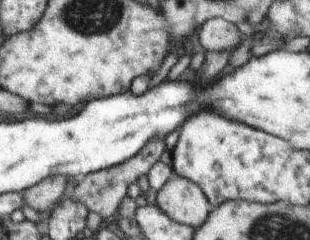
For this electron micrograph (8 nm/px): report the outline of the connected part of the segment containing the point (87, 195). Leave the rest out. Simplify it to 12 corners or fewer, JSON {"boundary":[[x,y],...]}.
{"boundary":[[152,138],[120,165],[79,178],[68,191],[88,212],[118,215],[129,185],[160,159]]}

